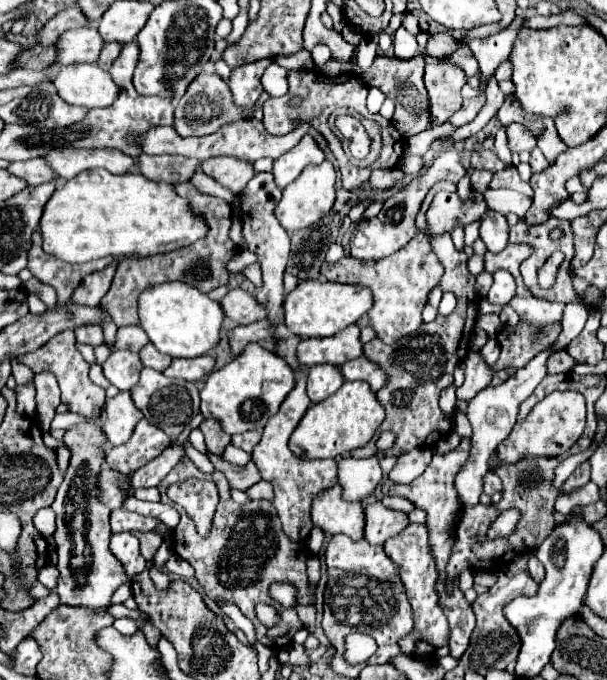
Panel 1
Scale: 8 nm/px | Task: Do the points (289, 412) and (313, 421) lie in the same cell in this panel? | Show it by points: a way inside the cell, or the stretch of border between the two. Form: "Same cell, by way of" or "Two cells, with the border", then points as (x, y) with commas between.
Two cells, with the border (311, 404), (308, 412), (292, 433), (289, 440), (289, 448), (297, 458), (301, 458), (305, 462), (307, 460), (336, 459)

